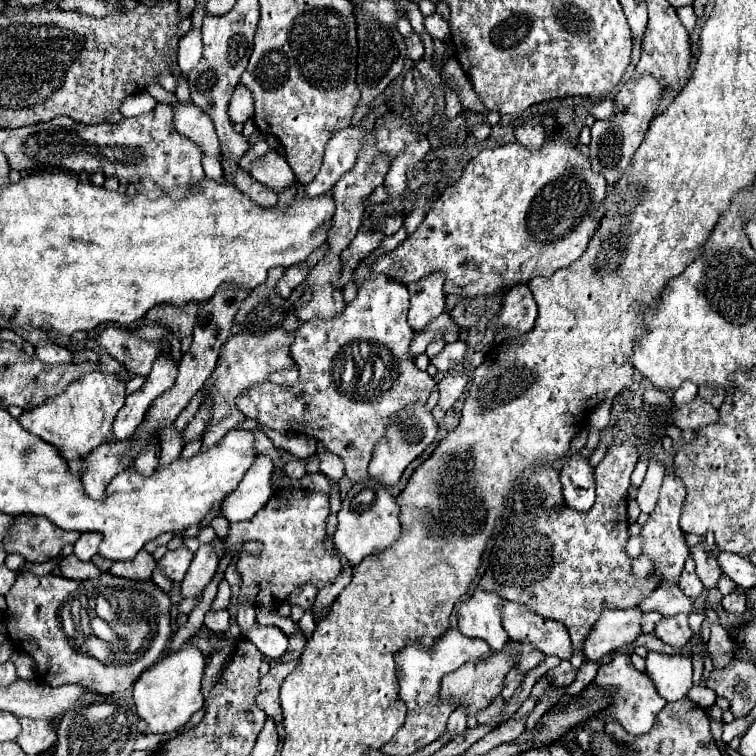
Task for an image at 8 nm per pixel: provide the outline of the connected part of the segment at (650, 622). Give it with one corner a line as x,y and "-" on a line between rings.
650,612
650,614
644,614
642,616
642,622
640,622
640,626
642,626
642,632
644,634
650,634
650,632
654,632
654,626
656,626
656,622
660,622
662,620
662,616
660,614
654,614
654,612

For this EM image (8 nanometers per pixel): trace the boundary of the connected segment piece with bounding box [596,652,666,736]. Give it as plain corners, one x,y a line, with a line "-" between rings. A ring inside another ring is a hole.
622,652
614,654
614,658
612,658
608,664
600,666
600,670
598,670
598,674
596,674
596,684
602,686
602,688
614,688
614,690
616,690
618,698
614,698
612,704
610,704
604,712
612,714
612,716
622,724
622,728
624,728
626,732
634,734
634,736
646,734
646,732
652,728
656,714
658,714
658,712
664,708
664,704
666,704
666,700
664,700
662,696
658,696
656,688
654,688
654,682
652,682
644,672
638,672
638,670
632,666
630,656
628,656
628,654
622,654

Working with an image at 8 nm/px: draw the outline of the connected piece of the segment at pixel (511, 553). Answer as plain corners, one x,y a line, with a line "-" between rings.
630,442
614,444
608,448
606,456
594,468
596,504
586,514
576,512
574,508
568,508
568,506
560,506
558,510
542,514
542,516
512,512
506,518
504,528
496,538
488,568
478,586
486,592
494,592
494,594
502,596
504,600
514,600
514,602
526,604
532,612
536,612
544,618
562,622
568,628
574,650
582,652
582,642
584,642
586,634
592,630
594,622
600,618
602,610
634,608
644,596
648,596
660,584
658,576
650,576
646,580
634,576
632,574
632,558
626,554
626,542
630,538
626,504
628,504
630,474
634,470
636,462
638,462
638,452

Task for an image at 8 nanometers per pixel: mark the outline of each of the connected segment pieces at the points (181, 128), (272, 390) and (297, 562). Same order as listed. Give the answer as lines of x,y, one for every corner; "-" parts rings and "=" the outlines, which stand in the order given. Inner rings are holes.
178,100
178,102
172,104
172,108
174,108
174,126
176,126
176,130
182,136
186,136
188,140
196,142
206,154
206,160
202,164
204,172
206,172
206,178
222,180
224,172
222,172
222,164
218,162
220,142
218,142
212,120
206,116
206,112
202,112
200,108
196,108
190,102
180,102
=
372,272
368,278
364,278
358,284
356,298
350,304
346,304
340,316
334,316
332,320
310,320
296,330
290,352
300,370
298,382
294,386
278,386
270,382
254,384
252,388
248,388
236,398
236,408
246,418
258,420
260,424
272,430
300,432
310,438
316,438
330,452
338,454
344,460
346,476
350,480
360,482
368,478
366,468
372,458
374,444
384,436
392,416
396,416
396,412
400,412
408,404
426,402
432,388
436,386
436,380
430,378
426,372
420,372
414,366
414,360
410,360
408,356
408,344
414,334
414,330
410,328
406,320
408,308
410,308
410,296
406,286
392,282
384,274
-
336,354
338,354
338,364
344,364
340,372
342,378
338,378
338,386
336,386
336,380
332,380
332,360
336,360
=
278,490
252,520
230,524
230,532
224,538
228,544
262,542
260,554
240,552
236,568
242,576
242,588
238,598
258,608
276,608
298,586
310,582
316,588
324,588
326,584
330,584
340,574
342,566
338,554
328,552
324,546
328,516
328,494
306,490

